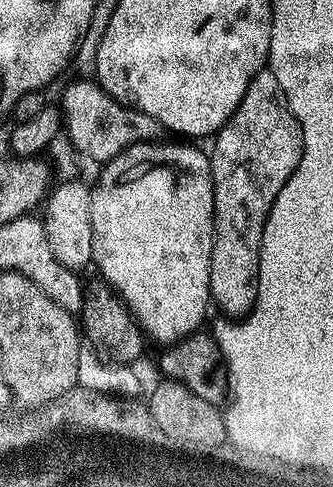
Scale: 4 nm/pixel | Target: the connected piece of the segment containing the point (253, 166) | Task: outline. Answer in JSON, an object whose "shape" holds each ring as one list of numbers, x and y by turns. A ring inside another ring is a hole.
{"shape":[[264,68,252,80,252,84,248,84,248,88,244,92,244,96,240,100,240,104,236,108,236,112,232,112,232,116,218,129,218,133,213,135,214,151,209,151,210,171,212,172,212,180,214,181,214,243,212,244,212,264,210,265,210,296,215,303,228,302,228,308,223,312,228,316,244,316,254,306,256,300,256,292,258,291,258,261,260,260,260,244,262,243,262,233,264,232,264,224,268,220,268,212,272,208,272,204,276,200,276,196,280,192,280,188,284,188,284,184,288,180,288,176,294,170,294,165,298,162,298,156,302,148,302,131,298,129,298,122,292,116,288,100,284,96,284,88,280,88,280,84,276,80,276,76,269,68]]}

